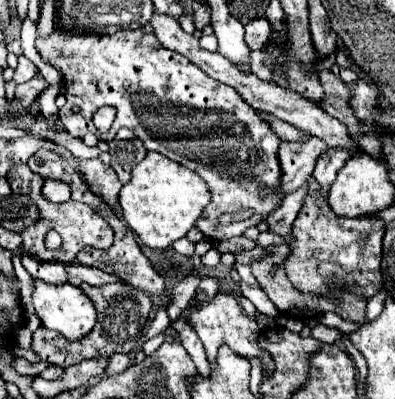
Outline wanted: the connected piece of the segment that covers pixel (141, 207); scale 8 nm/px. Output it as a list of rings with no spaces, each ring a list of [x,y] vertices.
[[[147,152],[141,164],[133,168],[131,180],[119,192],[125,222],[149,248],[169,248],[175,240],[183,238],[209,202],[211,192],[201,176],[159,152]]]

